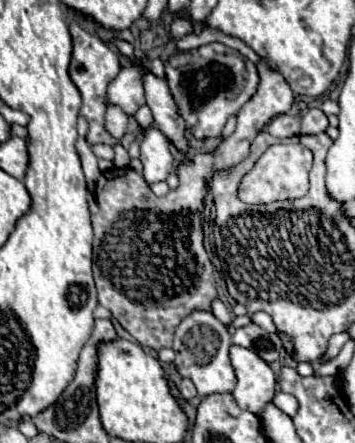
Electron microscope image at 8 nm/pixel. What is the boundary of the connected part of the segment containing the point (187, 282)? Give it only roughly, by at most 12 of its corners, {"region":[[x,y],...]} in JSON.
{"region":[[266,61],[236,131],[154,199],[130,167],[96,181],[98,303],[144,347],[212,311],[210,177],[294,93]]}

